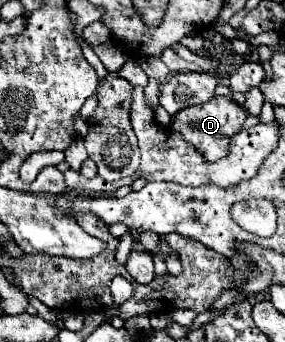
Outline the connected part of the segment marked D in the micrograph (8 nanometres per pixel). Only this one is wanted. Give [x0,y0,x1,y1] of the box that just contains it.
[170,96,249,160]

